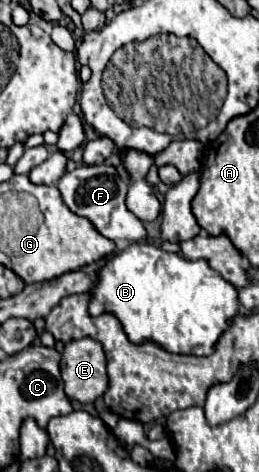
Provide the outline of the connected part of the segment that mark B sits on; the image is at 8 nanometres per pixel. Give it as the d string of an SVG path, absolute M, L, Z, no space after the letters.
M132 243L108 257L96 273L88 303L92 317L112 313L132 343L154 343L180 355L212 353L216 337L236 311L236 289L206 261L186 261L182 255L166 253L152 243Z

